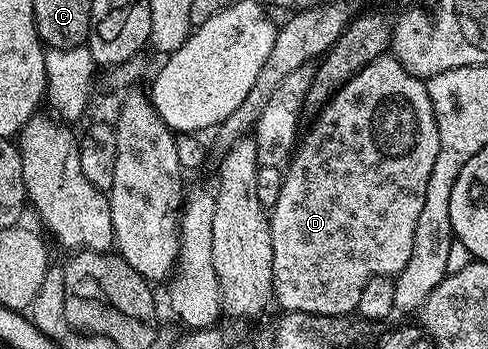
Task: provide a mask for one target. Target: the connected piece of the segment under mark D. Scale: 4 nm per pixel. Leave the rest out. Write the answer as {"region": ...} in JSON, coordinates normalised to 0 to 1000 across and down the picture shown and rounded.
{"region":[[[801,160],[770,166],[756,189],[742,195],[742,206],[727,212],[674,287],[670,304],[645,335],[643,350],[648,355],[639,375],[625,401],[621,393],[619,410],[588,473],[578,562],[570,562],[570,585],[553,605],[553,665],[561,711],[557,837],[564,874],[574,874],[576,891],[701,911],[719,903],[736,880],[742,825],[756,797],[777,785],[809,791],[824,768],[832,768],[832,745],[840,745],[840,722],[848,711],[848,665],[857,653],[857,619],[865,619],[865,596],[873,585],[873,539],[881,527],[881,493],[889,487],[889,458],[898,458],[902,393],[871,226],[852,223],[832,206],[820,178]]]}

